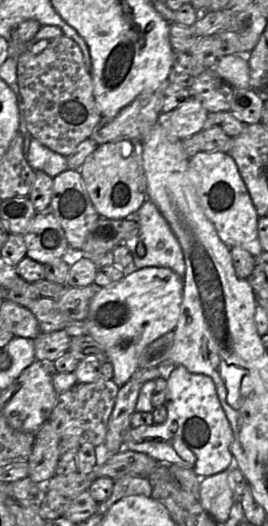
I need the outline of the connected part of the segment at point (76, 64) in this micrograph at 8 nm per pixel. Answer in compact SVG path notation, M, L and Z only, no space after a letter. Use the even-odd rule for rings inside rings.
M64 34L52 39L37 55L28 51L18 55L17 84L24 103L26 128L31 137L62 156L69 156L82 141L89 138L102 118L94 98L91 74L86 70L81 49Z

